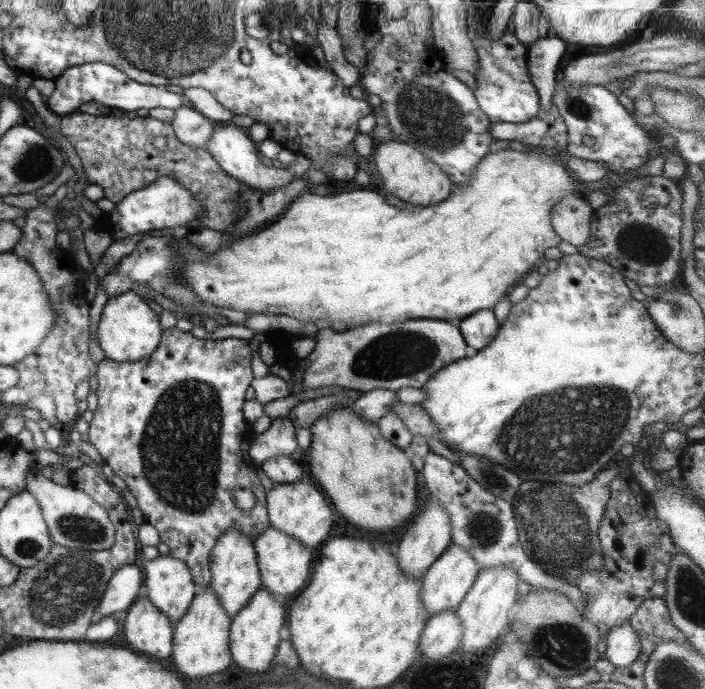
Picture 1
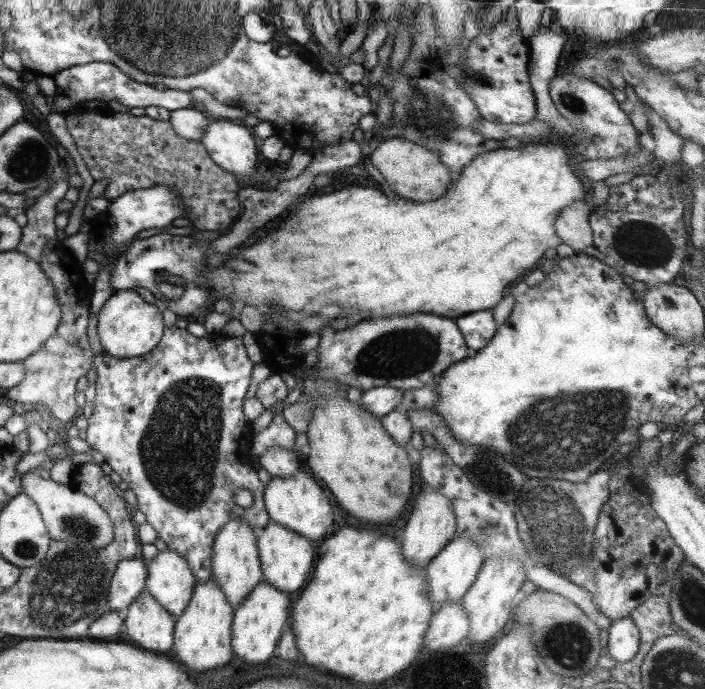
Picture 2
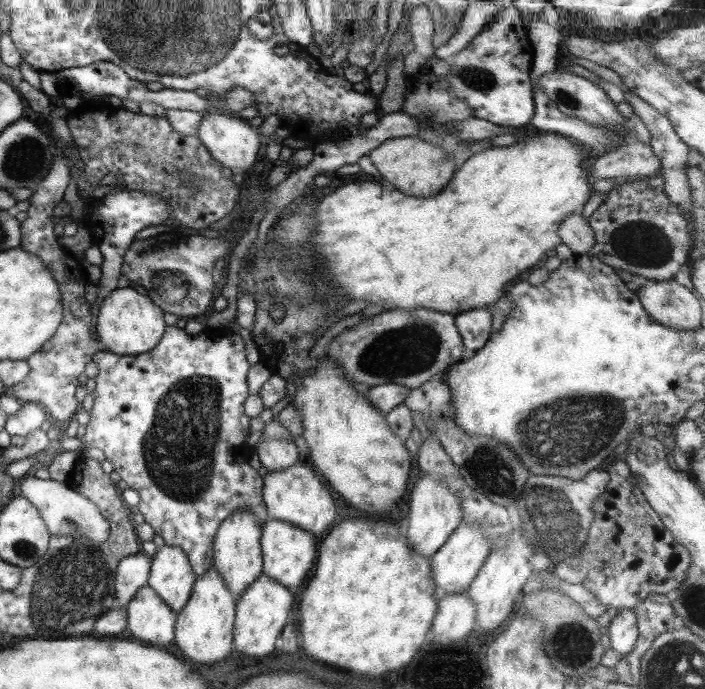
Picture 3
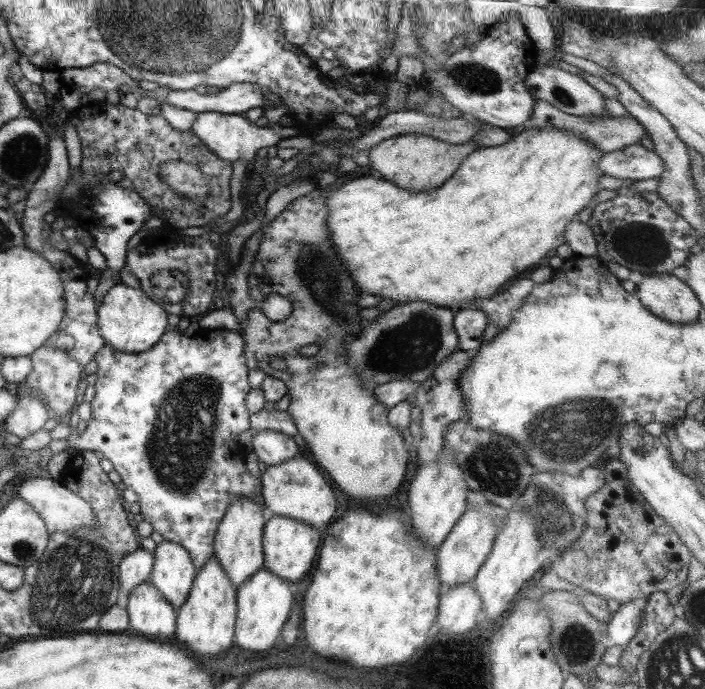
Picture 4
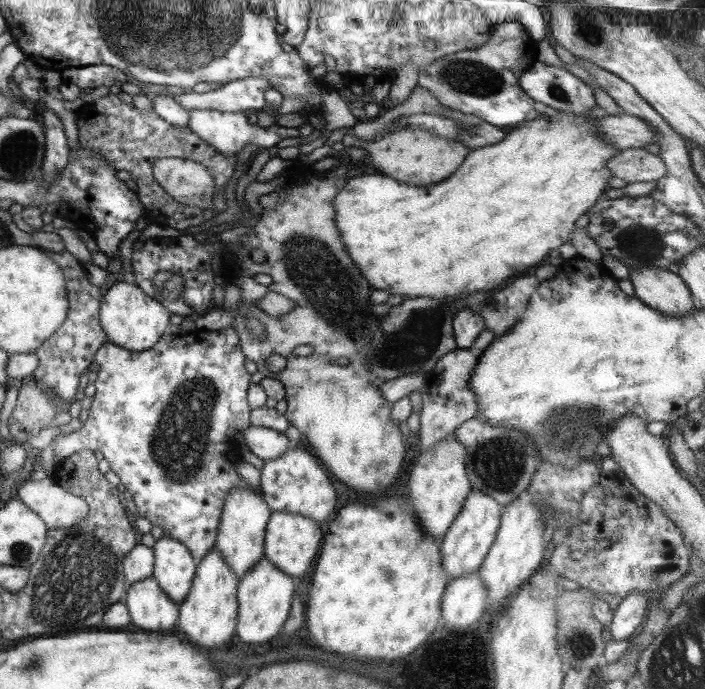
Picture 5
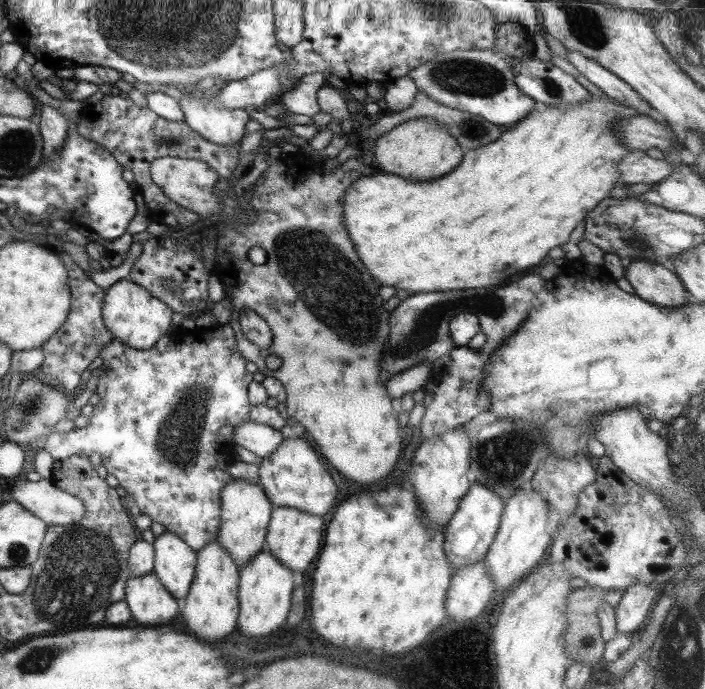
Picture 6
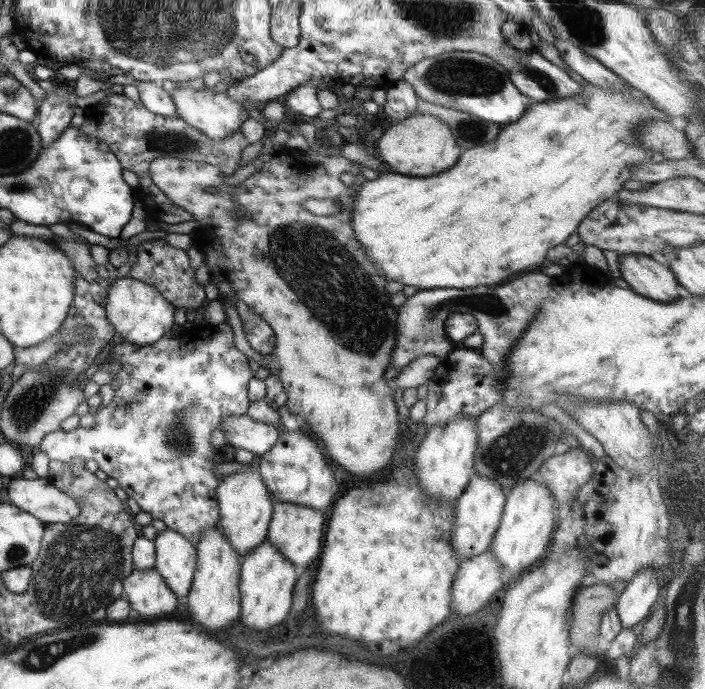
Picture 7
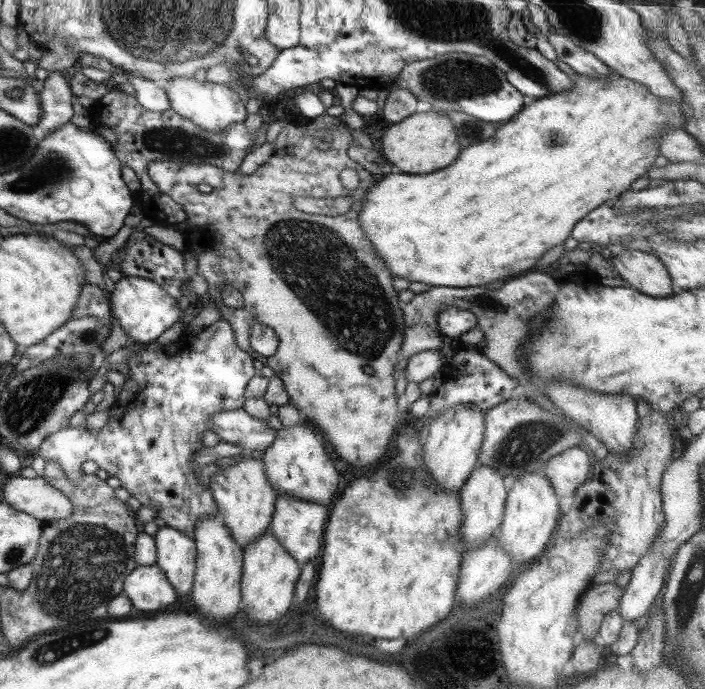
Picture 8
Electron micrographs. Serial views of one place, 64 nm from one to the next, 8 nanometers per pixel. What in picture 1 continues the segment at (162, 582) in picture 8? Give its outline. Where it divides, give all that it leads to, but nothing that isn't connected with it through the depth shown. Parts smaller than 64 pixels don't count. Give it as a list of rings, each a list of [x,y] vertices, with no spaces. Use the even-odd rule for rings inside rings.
[[[142,597],[132,603],[124,622],[124,636],[132,645],[132,650],[146,655],[152,660],[169,661],[173,649],[173,625],[157,606],[154,606],[148,597]]]

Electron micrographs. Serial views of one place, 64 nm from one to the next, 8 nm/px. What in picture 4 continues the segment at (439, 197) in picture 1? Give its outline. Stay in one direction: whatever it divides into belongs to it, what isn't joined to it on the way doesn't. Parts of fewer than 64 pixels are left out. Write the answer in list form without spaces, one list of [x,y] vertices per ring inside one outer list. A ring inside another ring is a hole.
[[[416,133],[396,135],[369,148],[372,168],[380,172],[382,178],[400,188],[416,192],[428,192],[442,186],[458,170],[463,160],[480,149],[475,142],[452,144],[437,138]]]

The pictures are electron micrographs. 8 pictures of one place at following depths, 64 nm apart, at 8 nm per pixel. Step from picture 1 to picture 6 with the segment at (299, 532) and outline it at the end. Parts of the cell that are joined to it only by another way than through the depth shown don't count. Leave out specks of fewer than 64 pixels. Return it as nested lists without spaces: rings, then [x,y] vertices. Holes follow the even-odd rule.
[[[301,431],[292,439],[282,440],[280,448],[260,460],[259,482],[264,494],[273,506],[292,507],[298,510],[328,518],[336,504],[336,484],[324,466],[319,452],[302,435]]]

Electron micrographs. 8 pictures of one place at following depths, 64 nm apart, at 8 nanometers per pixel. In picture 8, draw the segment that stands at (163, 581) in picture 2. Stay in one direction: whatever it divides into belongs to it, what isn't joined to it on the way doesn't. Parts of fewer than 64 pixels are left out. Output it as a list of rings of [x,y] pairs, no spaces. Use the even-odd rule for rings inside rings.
[[[164,526],[153,536],[157,548],[156,566],[164,572],[178,595],[193,589],[197,546],[194,539],[172,527]]]

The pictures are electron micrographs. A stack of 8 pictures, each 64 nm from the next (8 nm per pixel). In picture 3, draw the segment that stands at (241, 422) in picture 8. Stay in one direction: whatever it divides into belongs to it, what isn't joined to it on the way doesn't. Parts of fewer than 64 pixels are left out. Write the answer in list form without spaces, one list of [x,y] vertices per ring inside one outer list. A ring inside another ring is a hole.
[[[262,438],[256,453],[260,462],[269,471],[277,471],[298,463],[300,454],[294,441],[276,440],[276,438]]]

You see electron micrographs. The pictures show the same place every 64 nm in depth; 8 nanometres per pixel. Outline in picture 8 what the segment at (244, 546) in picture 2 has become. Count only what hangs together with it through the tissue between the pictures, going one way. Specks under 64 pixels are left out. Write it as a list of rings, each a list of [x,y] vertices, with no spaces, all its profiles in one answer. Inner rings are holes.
[[[261,455],[219,469],[210,478],[210,493],[217,504],[217,518],[230,530],[234,540],[244,548],[268,530],[273,519],[277,496],[264,469]]]

